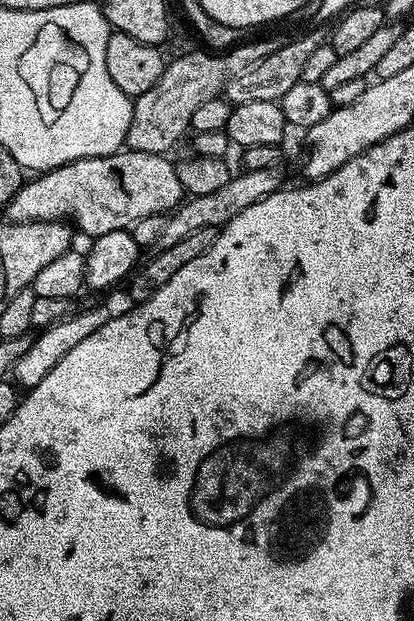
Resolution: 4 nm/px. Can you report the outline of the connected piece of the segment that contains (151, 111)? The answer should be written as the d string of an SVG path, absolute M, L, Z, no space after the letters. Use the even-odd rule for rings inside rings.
M279 39L256 40L253 44L244 43L237 43L219 54L203 50L204 52L188 52L177 60L169 59L164 65L162 78L158 78L154 87L135 97L127 147L134 152L171 153L171 148L183 138L184 131L187 133L191 129L194 110L198 110L202 102L220 96L231 80L258 66L258 62L265 60L281 45Z

